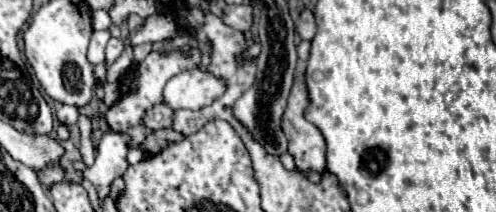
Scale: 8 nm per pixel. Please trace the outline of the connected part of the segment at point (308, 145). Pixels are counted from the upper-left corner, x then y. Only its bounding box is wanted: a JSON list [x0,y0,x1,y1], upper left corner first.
[283,82,325,176]

